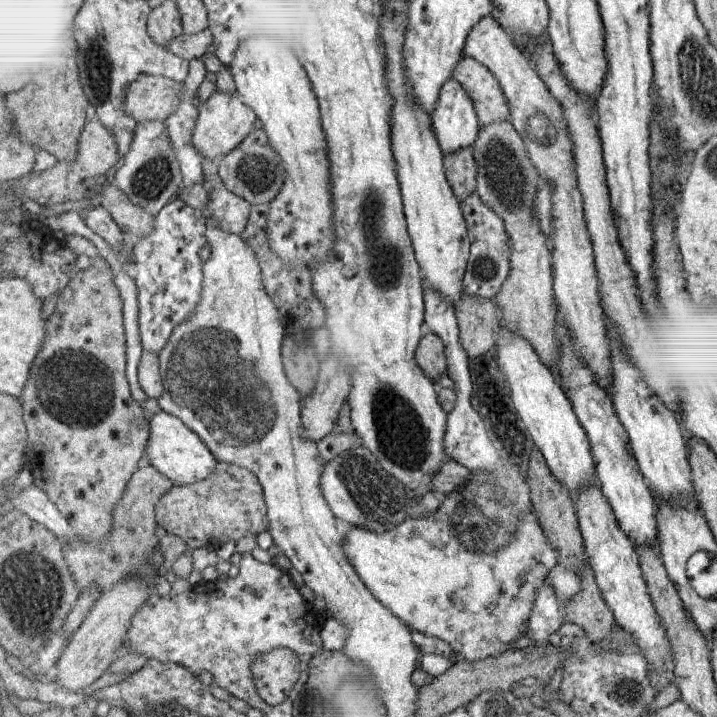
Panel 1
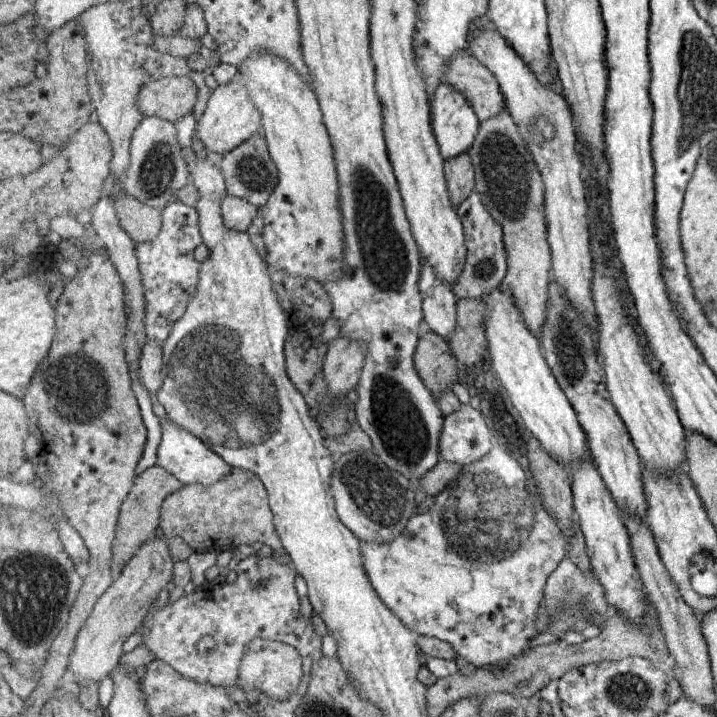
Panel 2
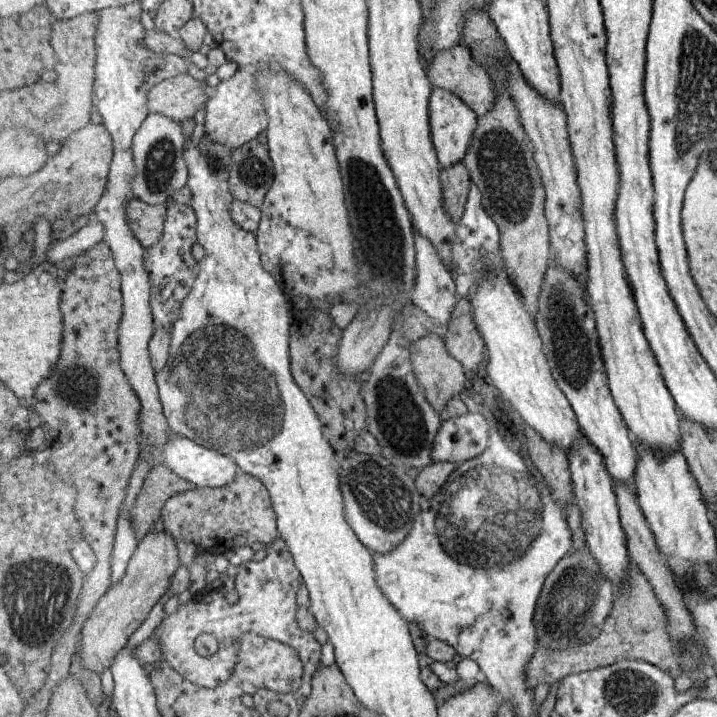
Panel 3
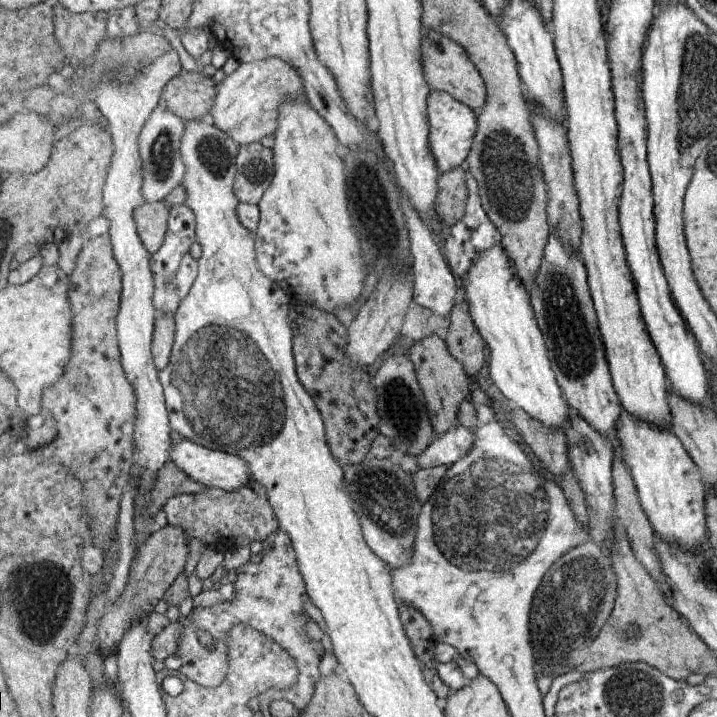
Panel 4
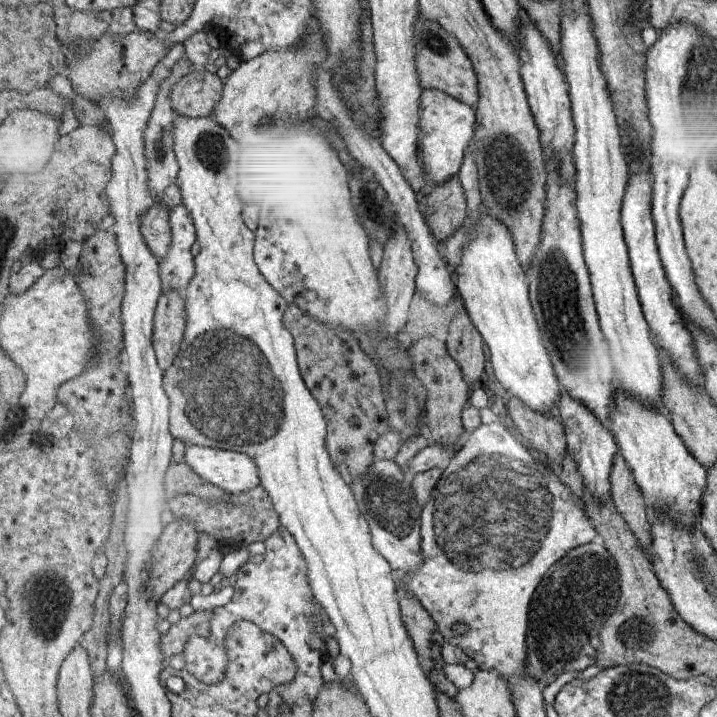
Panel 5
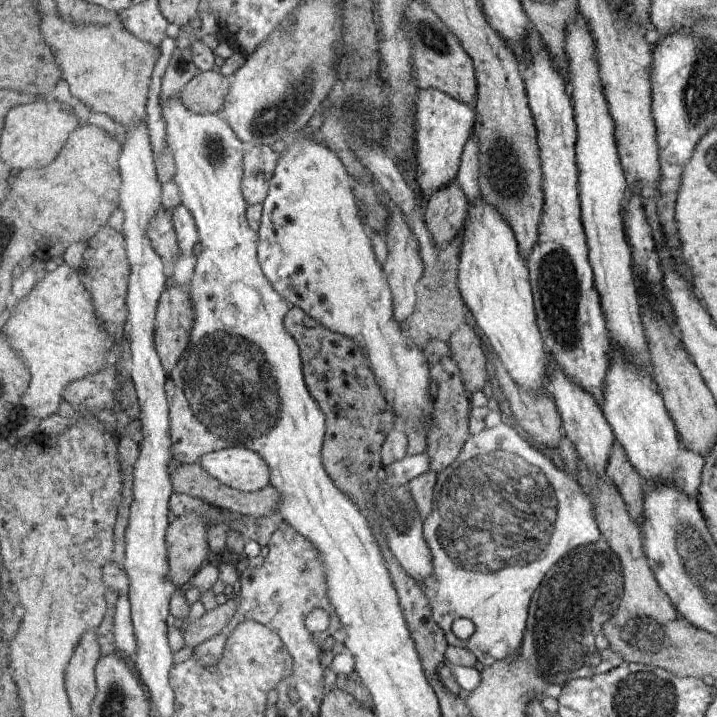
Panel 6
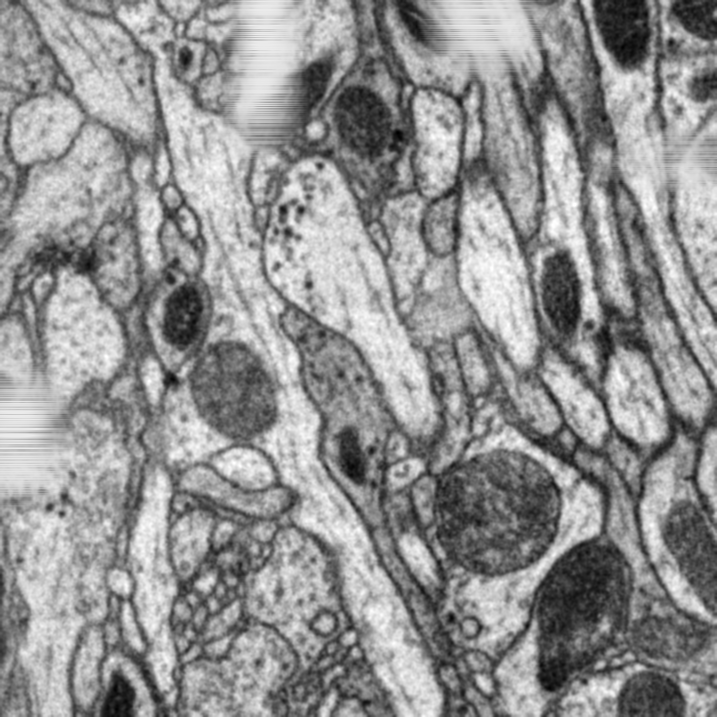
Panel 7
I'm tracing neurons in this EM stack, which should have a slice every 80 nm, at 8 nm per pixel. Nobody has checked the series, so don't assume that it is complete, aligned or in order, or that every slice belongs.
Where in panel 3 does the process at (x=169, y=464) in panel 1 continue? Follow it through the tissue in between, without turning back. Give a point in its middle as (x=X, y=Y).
(x=203, y=467)

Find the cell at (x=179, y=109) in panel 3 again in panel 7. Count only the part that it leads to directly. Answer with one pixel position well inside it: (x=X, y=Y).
(x=219, y=93)

